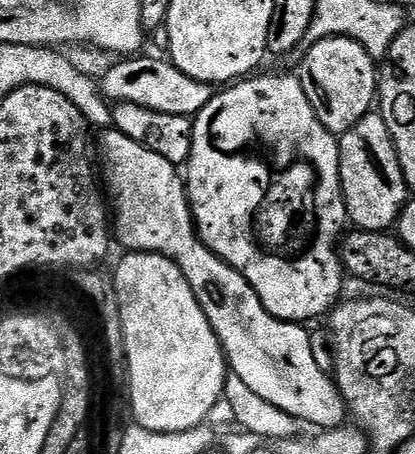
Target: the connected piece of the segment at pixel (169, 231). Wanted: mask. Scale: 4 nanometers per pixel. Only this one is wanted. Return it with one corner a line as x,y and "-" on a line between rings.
115,128
106,129
102,134
105,135
101,138
99,166
103,171
103,186
111,199
111,210
115,215
116,241
118,238
129,252
162,254
180,268
219,340
228,369
239,376
256,396
289,413
301,424
310,422
313,426
321,426
317,428
322,431
336,430
346,421
347,407
344,402
335,400
334,379
325,375
325,370
313,351
313,342
305,331
308,329
300,322
284,322
271,316
267,308
263,308
255,288
251,288
248,280
238,270
228,266
214,250
205,247
195,229
193,212
189,208
189,195
185,193
185,183
178,167
163,160
159,152
151,152
151,148
147,148
144,142
131,140
131,136
123,136
123,132

